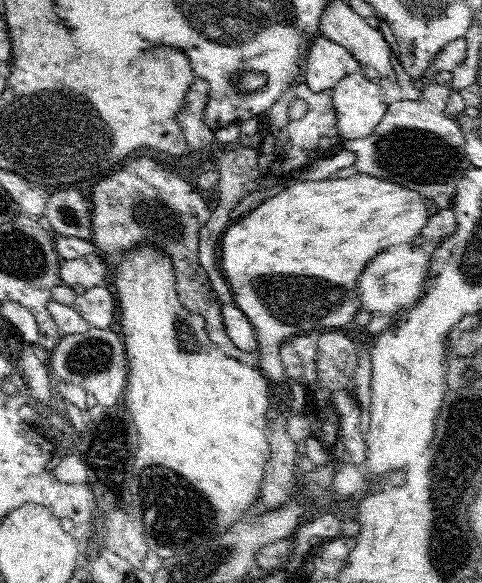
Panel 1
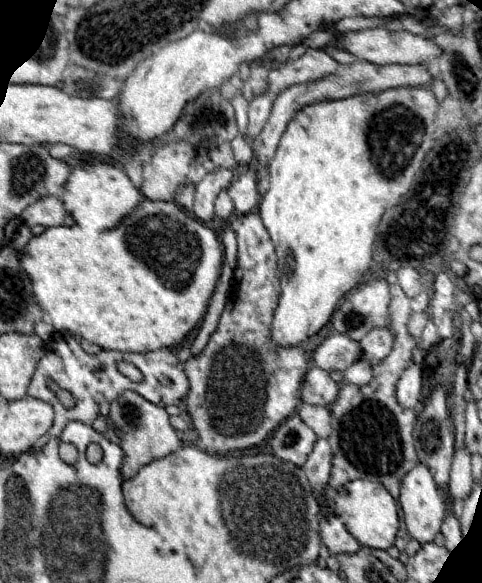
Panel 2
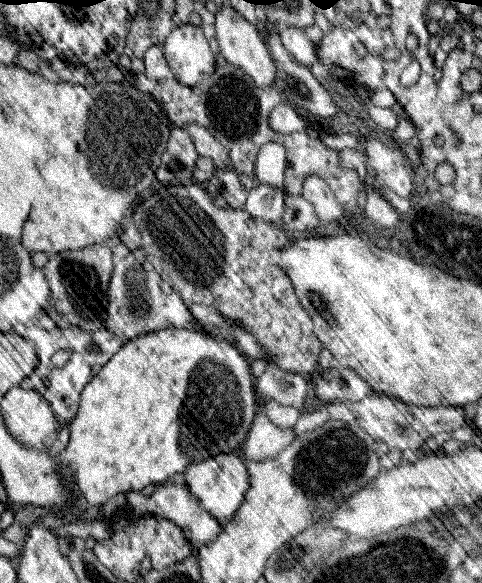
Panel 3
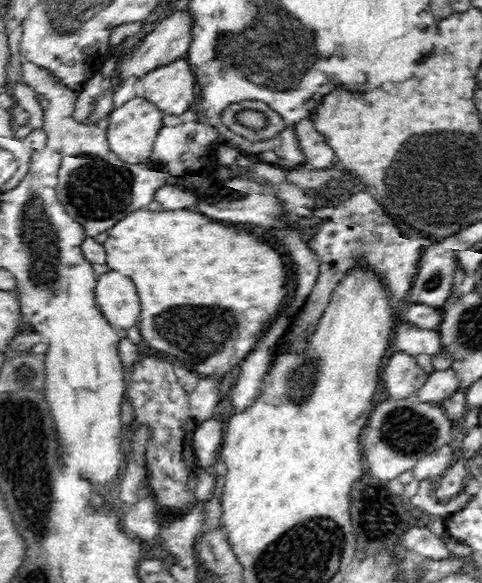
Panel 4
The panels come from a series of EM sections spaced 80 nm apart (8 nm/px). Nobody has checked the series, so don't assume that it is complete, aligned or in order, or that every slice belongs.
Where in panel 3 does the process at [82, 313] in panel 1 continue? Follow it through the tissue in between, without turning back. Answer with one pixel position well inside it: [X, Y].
[265, 201]

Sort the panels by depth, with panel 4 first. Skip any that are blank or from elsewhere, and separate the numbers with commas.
4, 1, 2, 3

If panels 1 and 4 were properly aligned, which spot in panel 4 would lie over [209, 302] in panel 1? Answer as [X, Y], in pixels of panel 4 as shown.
[277, 350]

